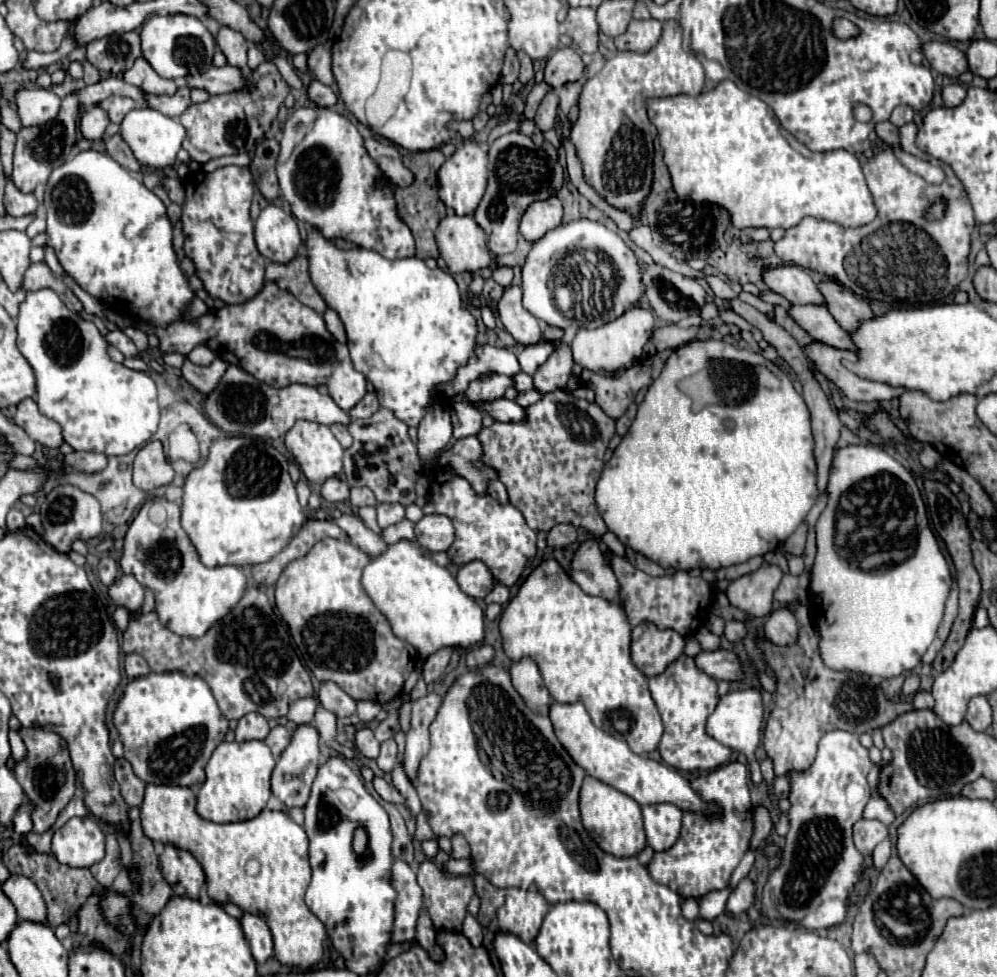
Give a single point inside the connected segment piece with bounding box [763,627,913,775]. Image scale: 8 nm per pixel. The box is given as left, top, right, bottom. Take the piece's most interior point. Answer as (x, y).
(812, 699)

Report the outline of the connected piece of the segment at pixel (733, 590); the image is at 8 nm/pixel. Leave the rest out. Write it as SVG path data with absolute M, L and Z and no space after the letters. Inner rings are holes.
M763 565L755 573L749 573L729 583L727 597L733 607L747 613L749 619L765 617L773 609L773 593L783 573L777 565Z

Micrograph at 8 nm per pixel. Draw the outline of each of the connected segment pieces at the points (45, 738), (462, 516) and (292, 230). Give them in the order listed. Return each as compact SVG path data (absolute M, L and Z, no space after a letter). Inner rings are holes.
M21 729L19 735L23 737L29 755L25 761L15 765L15 777L21 783L25 795L35 803L33 831L45 833L55 823L59 811L71 801L71 797L75 793L75 771L73 771L67 755L63 755L65 743L63 743L61 735L47 731L47 729ZM59 777L63 777L63 785L61 785Z
M439 471L429 487L425 513L439 513L453 521L455 541L447 549L447 555L453 565L465 565L469 561L483 561L493 573L495 581L511 587L525 569L525 563L535 557L535 531L527 527L521 511L513 505L501 505L491 495L479 497L473 487L453 473Z
M267 205L255 221L255 243L263 257L273 263L289 263L301 247L295 219L277 205Z

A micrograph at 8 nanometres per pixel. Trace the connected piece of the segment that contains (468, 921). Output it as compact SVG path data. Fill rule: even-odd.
M467 915L463 921L463 935L473 943L473 947L479 947L483 941L483 931L481 925L477 923L477 919L473 915Z

